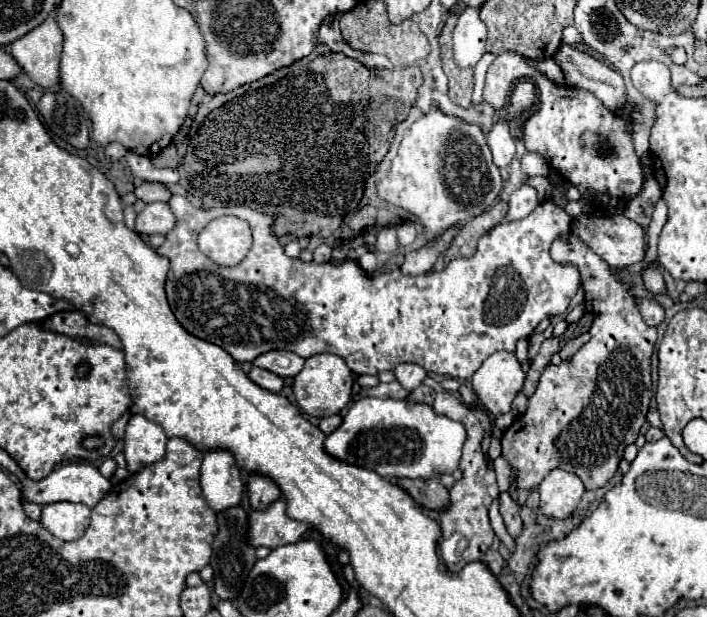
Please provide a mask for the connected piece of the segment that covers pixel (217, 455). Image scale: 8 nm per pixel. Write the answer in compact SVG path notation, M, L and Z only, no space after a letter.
M205 451L201 465L201 489L207 505L215 513L239 505L243 493L243 483L239 477L235 457L229 451Z

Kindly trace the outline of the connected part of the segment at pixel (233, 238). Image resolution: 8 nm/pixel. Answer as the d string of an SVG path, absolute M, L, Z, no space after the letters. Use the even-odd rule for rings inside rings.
M237 217L213 219L199 235L199 249L219 265L237 265L251 249L251 227Z

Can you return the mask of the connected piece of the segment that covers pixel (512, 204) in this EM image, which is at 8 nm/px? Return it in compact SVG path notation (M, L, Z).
M523 185L521 189L513 191L511 193L511 199L509 199L509 211L507 211L507 221L519 221L523 217L527 217L535 207L539 205L539 199L537 199L537 191L535 187L531 185Z

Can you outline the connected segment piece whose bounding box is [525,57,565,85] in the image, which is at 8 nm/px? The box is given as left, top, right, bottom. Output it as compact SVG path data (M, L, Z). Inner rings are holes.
M547 57L547 59L525 59L525 61L527 61L531 67L535 67L539 73L547 75L553 83L557 83L557 85L563 85L563 83L565 83L563 71L561 71L561 67L555 63L555 59Z

